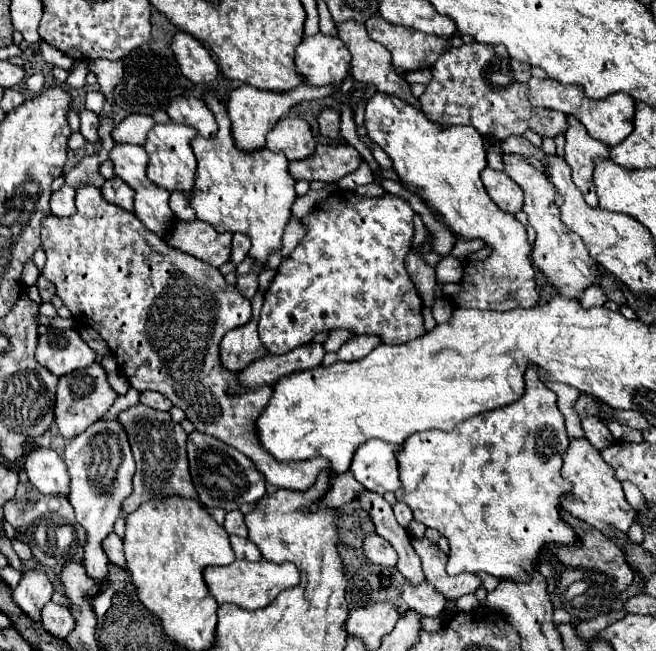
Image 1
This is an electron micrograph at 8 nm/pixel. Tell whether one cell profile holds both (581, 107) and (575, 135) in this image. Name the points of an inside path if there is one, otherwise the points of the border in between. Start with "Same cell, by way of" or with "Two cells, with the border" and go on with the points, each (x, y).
Two cells, with the border (567, 116), (575, 115), (579, 122), (586, 126), (588, 133), (594, 139), (600, 139), (600, 141), (607, 143), (611, 148)

